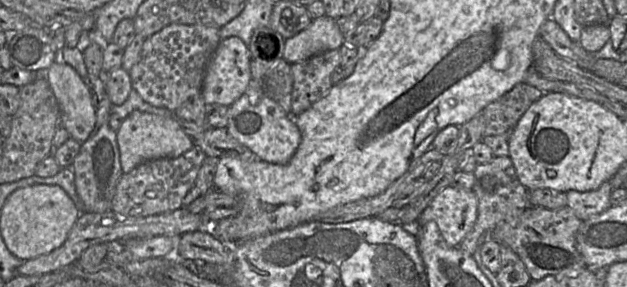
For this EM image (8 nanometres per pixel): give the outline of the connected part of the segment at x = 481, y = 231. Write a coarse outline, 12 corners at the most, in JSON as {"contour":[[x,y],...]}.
{"contour":[[509,156],[474,170],[478,218],[459,249],[473,255],[499,224],[517,220],[528,190]]}

